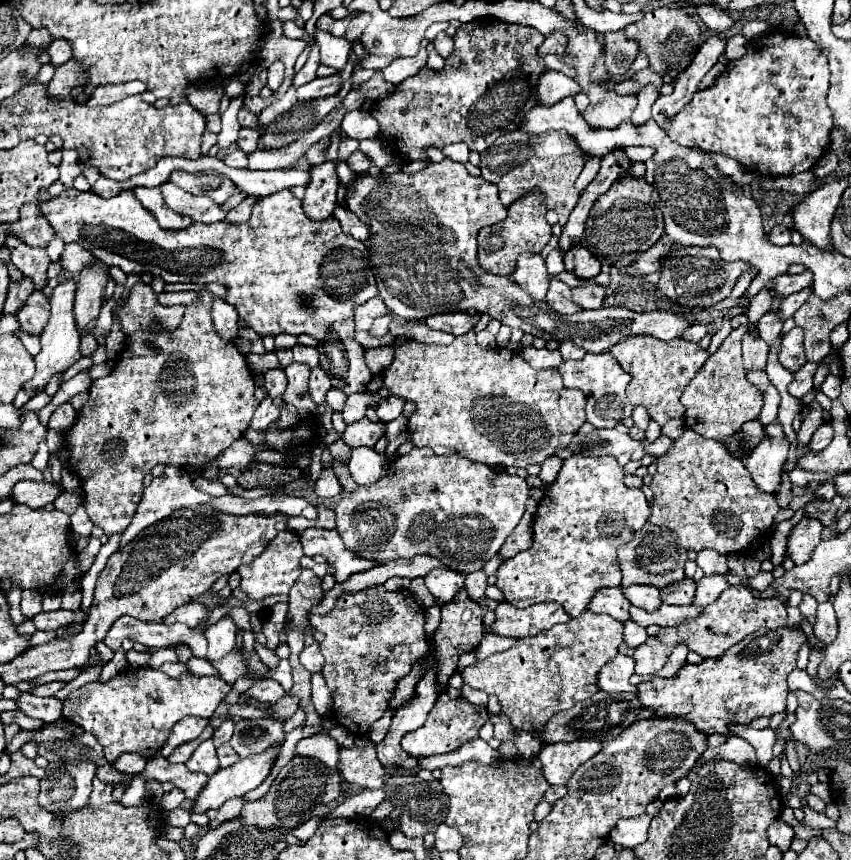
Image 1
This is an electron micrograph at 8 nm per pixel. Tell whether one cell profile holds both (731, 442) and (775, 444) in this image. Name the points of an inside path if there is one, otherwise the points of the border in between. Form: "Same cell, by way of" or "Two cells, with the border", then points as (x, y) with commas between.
Two cells, with the border (743, 461), (747, 460), (747, 458), (751, 455), (751, 452), (754, 452), (755, 448), (768, 438), (767, 433), (765, 432), (765, 427)

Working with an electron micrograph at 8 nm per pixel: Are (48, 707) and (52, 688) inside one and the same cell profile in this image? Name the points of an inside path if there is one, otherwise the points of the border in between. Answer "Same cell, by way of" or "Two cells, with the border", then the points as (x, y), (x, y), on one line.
Two cells, with the border (21, 692), (32, 692), (33, 694), (42, 697), (55, 696)

